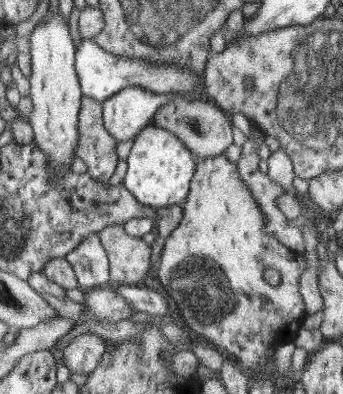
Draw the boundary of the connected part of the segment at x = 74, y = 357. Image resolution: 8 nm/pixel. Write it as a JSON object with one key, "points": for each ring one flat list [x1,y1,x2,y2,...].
{"points":[[87,332,63,348,63,360,71,373,90,374,97,368,107,350,105,341,97,334]]}

